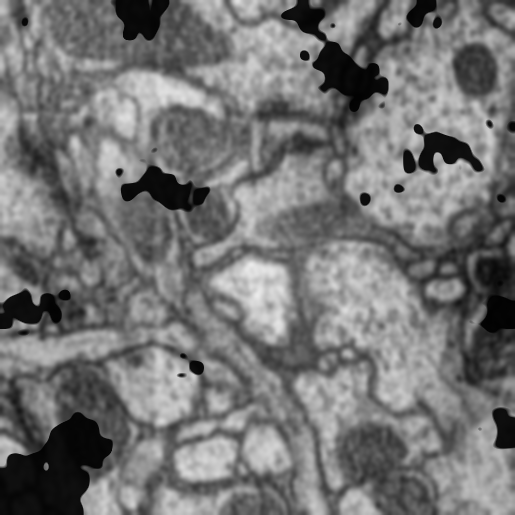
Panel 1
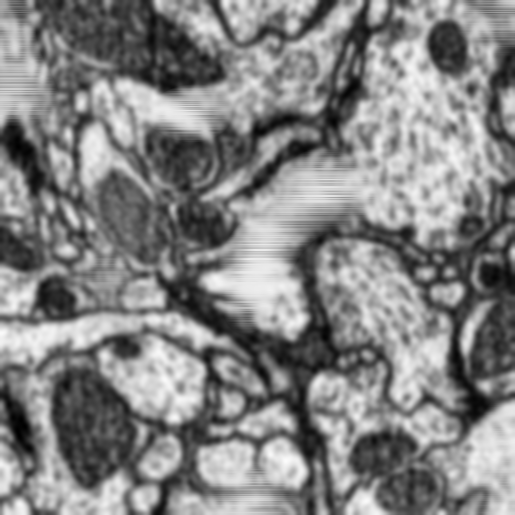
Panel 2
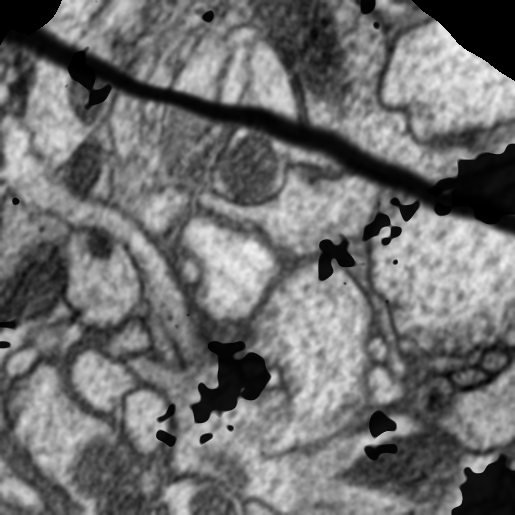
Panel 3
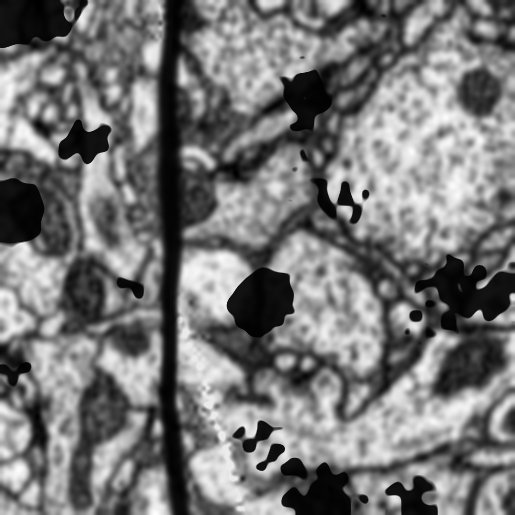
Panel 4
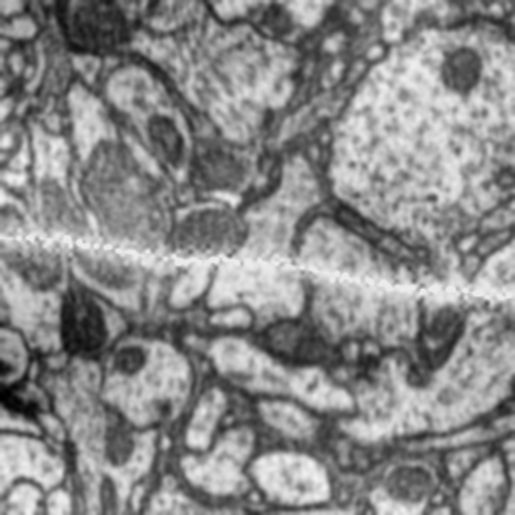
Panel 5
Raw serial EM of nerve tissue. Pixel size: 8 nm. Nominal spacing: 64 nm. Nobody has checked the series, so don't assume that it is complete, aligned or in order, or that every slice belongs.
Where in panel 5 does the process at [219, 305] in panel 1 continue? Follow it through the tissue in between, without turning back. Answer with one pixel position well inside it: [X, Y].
[235, 318]

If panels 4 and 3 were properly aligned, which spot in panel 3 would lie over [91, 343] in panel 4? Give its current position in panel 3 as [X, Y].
[64, 222]

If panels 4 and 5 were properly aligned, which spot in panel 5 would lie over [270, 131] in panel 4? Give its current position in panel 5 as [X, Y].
[272, 150]

